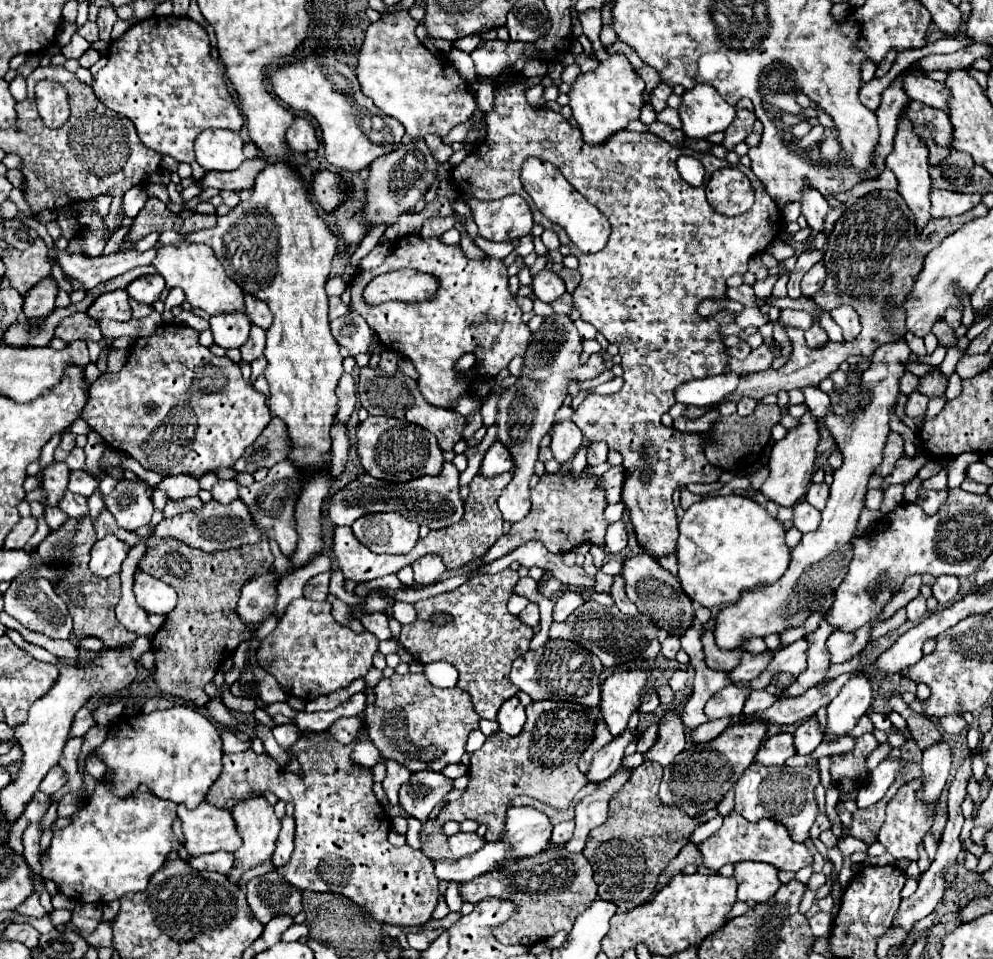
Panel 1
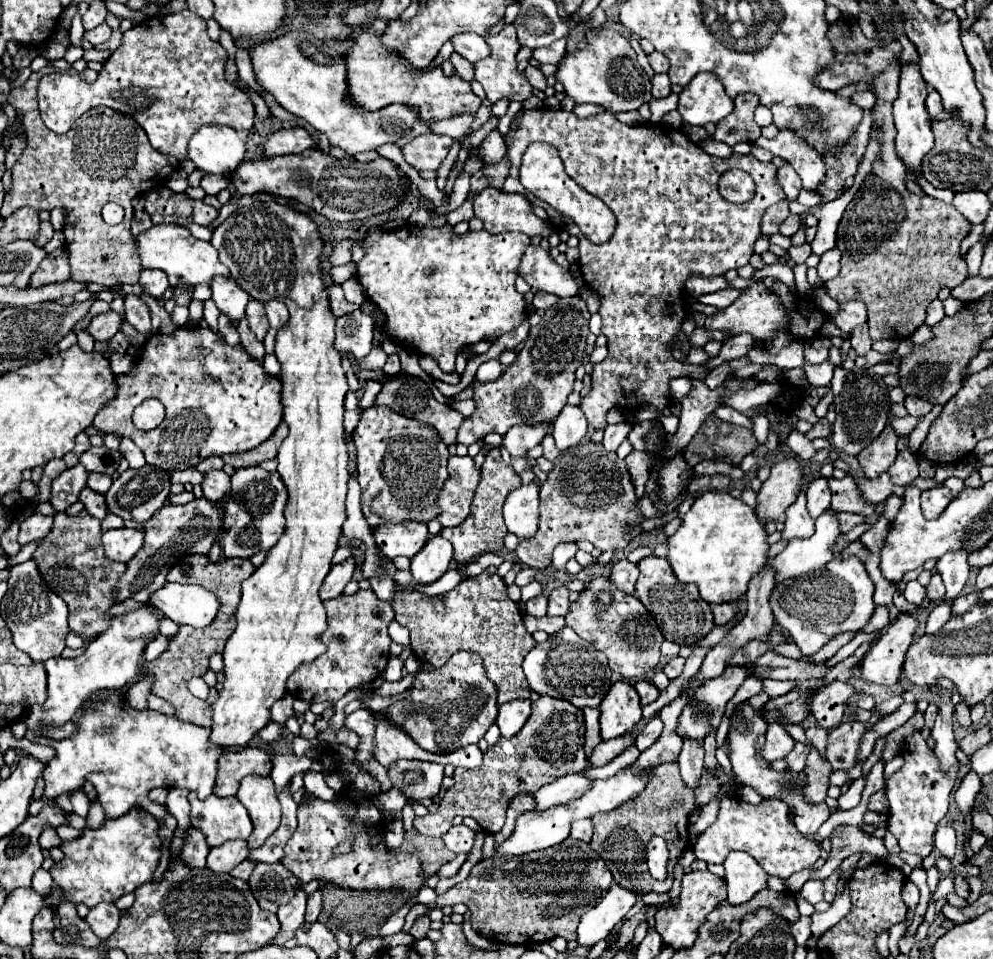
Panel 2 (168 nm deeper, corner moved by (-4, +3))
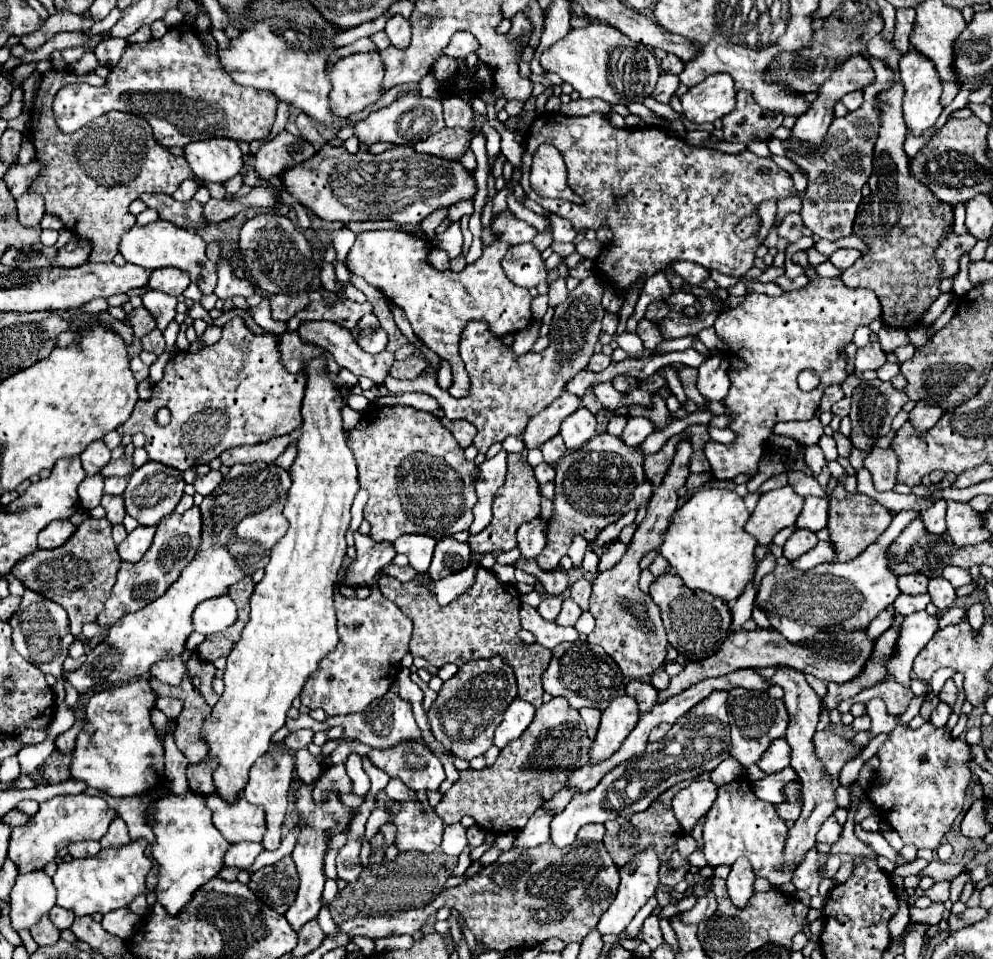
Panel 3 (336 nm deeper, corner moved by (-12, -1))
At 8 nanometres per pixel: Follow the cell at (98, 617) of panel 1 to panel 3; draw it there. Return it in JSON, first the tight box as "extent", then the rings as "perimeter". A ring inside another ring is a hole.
{"extent":[11,517,121,637],"perimeter":[[[87,517],[67,543],[49,551],[37,549],[33,555],[21,559],[21,563],[17,563],[11,573],[21,579],[25,587],[63,605],[69,613],[71,633],[75,637],[81,637],[81,627],[89,621],[95,621],[105,607],[119,565],[121,559],[117,555],[117,545],[111,537],[111,523],[107,519]]]}

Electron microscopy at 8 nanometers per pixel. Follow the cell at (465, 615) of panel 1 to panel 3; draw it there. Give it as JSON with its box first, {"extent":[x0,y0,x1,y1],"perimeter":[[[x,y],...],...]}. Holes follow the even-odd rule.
{"extent":[379,567,551,707],"perimeter":[[[479,567],[475,585],[447,607],[441,607],[435,595],[421,587],[419,579],[401,583],[393,577],[381,577],[379,587],[381,593],[397,603],[397,607],[413,621],[413,637],[409,643],[409,651],[413,655],[421,655],[435,667],[443,667],[445,663],[455,663],[461,667],[471,659],[501,657],[505,659],[505,665],[509,665],[515,673],[517,697],[525,699],[533,707],[541,707],[541,673],[551,661],[551,651],[539,643],[527,645],[519,639],[517,633],[521,631],[521,595],[515,585],[501,583],[489,569]]]}

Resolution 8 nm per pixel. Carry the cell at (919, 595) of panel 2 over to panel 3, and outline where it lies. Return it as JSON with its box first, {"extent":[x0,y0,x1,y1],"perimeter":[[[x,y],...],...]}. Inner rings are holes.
{"extent":[899,575,927,595],"perimeter":[[[899,575],[899,589],[907,595],[923,595],[927,593],[927,577],[925,575]]]}

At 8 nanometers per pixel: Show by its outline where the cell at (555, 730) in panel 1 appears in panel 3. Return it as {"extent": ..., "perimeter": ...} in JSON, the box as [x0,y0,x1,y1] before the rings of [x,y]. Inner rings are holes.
{"extent":[435,697,593,835],"perimeter":[[[553,697],[537,709],[529,729],[501,749],[491,767],[461,773],[459,781],[435,805],[435,811],[445,825],[457,823],[465,815],[471,815],[481,829],[493,835],[523,829],[535,809],[565,787],[565,779],[589,761],[591,743],[593,741],[581,725],[579,711],[571,709],[565,697]]]}

